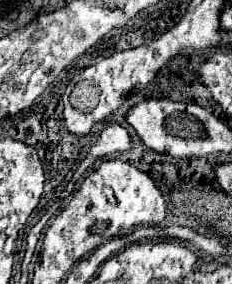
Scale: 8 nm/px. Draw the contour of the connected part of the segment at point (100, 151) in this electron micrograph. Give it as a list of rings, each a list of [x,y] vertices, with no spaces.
[[[112,123],[112,125],[104,127],[98,141],[90,147],[90,153],[96,157],[110,157],[112,153],[124,153],[128,149],[130,149],[128,131],[122,125]]]

